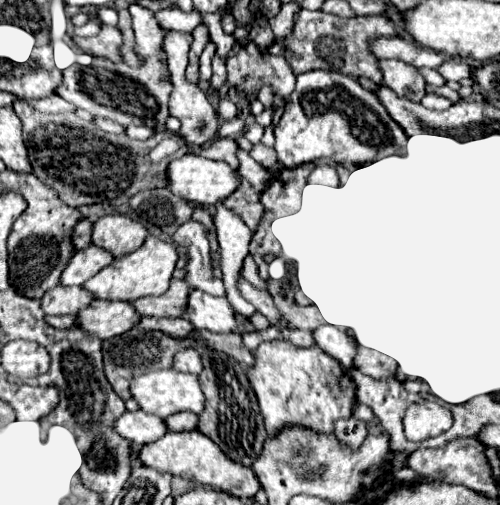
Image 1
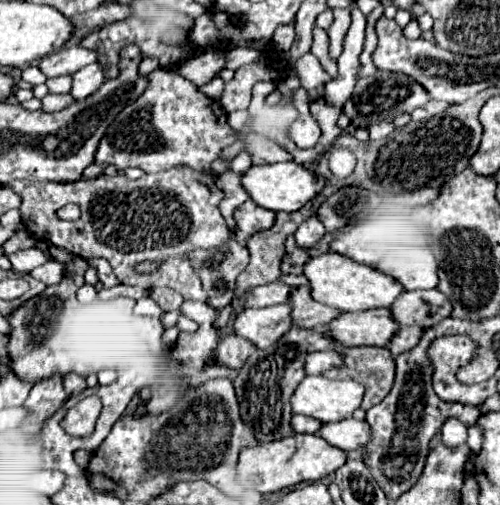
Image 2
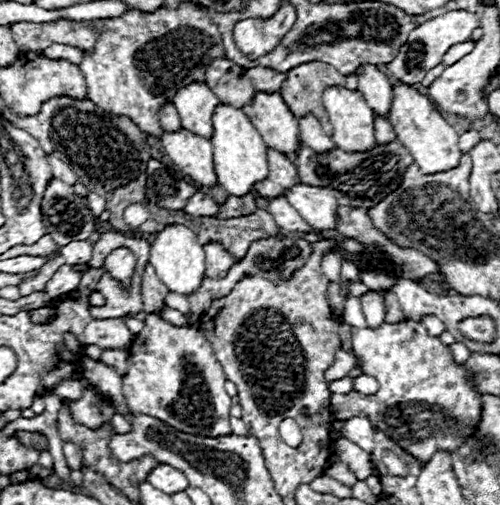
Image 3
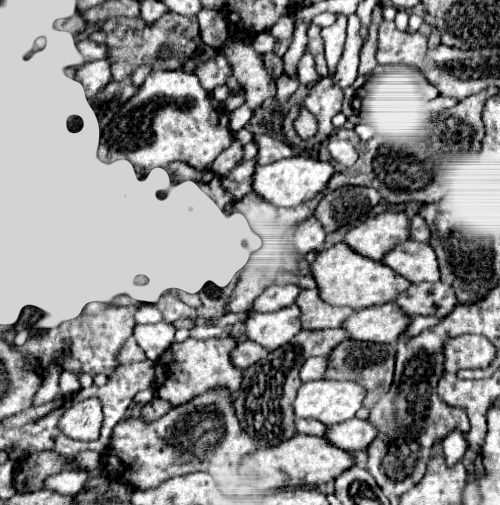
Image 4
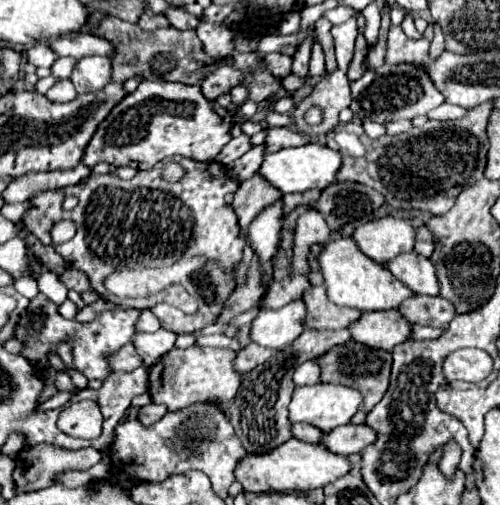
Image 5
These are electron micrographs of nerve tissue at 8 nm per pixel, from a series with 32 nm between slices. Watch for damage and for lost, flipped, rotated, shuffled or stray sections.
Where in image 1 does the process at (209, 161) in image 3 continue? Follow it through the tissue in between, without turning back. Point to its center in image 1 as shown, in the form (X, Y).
(116, 233)

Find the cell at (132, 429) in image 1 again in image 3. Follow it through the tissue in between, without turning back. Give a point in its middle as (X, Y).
(374, 84)

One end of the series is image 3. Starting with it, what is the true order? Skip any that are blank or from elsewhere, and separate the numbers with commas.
3, 2, 4, 5, 1

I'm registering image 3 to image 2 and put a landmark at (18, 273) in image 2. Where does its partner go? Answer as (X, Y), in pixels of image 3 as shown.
(375, 462)

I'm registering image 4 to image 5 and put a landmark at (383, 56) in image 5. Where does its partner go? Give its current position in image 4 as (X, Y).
(376, 56)

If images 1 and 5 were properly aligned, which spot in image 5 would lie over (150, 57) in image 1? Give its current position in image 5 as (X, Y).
(367, 53)

